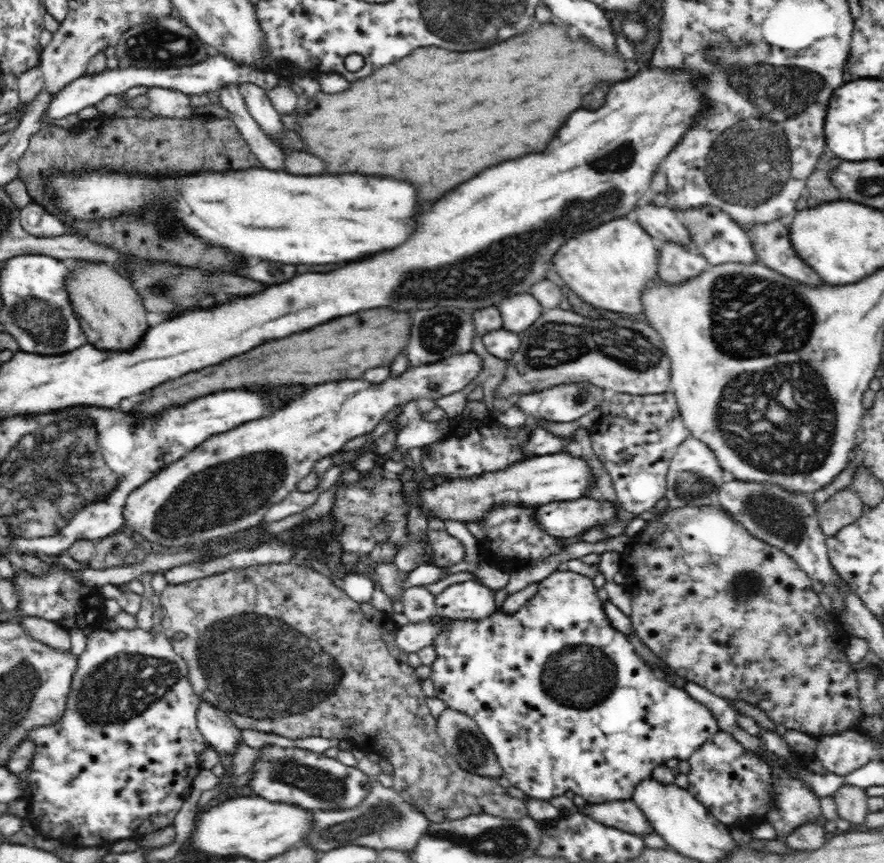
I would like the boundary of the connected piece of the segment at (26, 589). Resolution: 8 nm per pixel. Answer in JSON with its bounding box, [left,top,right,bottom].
[12,565,106,636]

